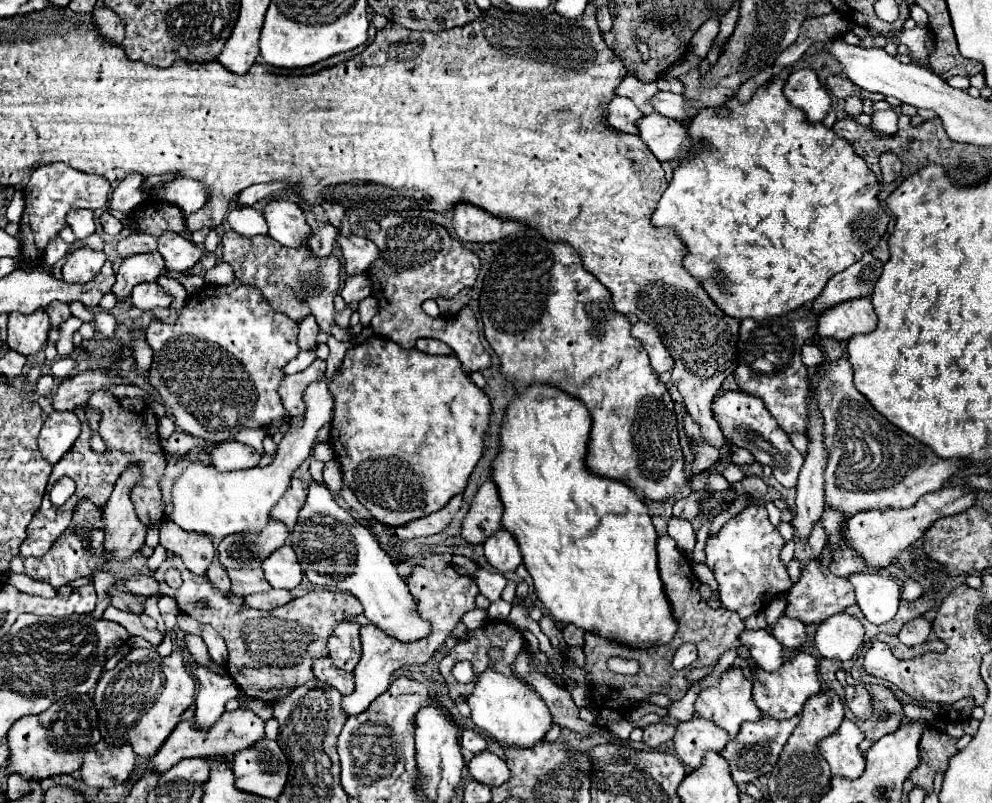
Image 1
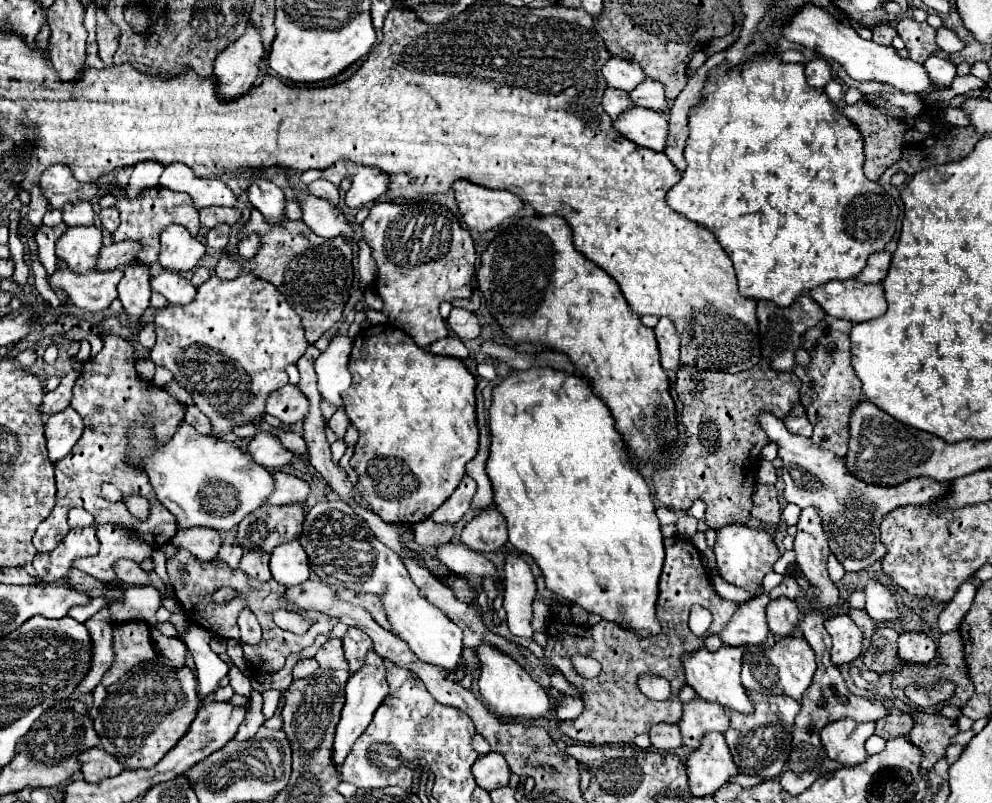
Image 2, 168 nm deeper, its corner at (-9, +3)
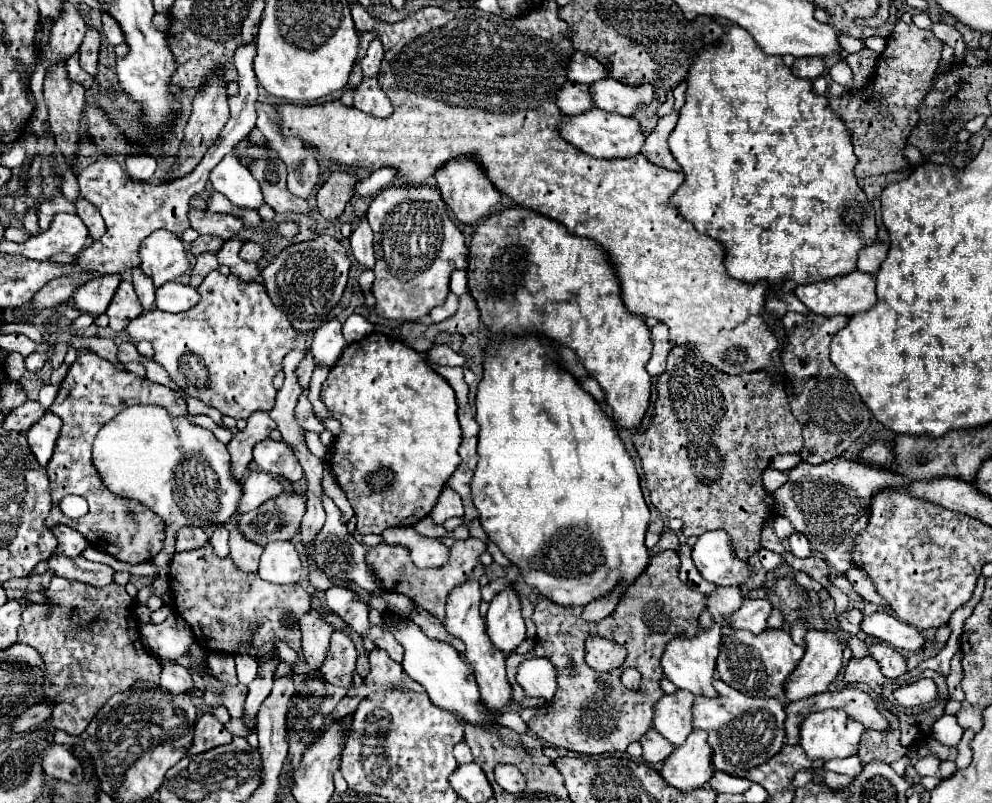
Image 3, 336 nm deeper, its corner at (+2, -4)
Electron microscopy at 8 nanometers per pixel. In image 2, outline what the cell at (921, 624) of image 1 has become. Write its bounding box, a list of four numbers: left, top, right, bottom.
[898,632,936,662]

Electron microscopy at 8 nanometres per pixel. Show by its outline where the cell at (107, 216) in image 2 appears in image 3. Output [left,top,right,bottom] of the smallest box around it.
[75,197,105,241]

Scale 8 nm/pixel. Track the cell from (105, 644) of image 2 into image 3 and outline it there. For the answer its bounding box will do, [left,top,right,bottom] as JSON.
[12,703,51,733]

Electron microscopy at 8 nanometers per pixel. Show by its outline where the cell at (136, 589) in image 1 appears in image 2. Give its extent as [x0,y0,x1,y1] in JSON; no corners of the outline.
[114,560,150,586]

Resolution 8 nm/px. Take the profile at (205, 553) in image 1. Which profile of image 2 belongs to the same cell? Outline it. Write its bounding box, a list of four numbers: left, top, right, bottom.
[172,528,222,562]

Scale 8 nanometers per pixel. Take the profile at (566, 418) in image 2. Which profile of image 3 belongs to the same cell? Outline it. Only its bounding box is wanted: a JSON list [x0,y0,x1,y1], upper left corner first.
[471,331,649,605]

